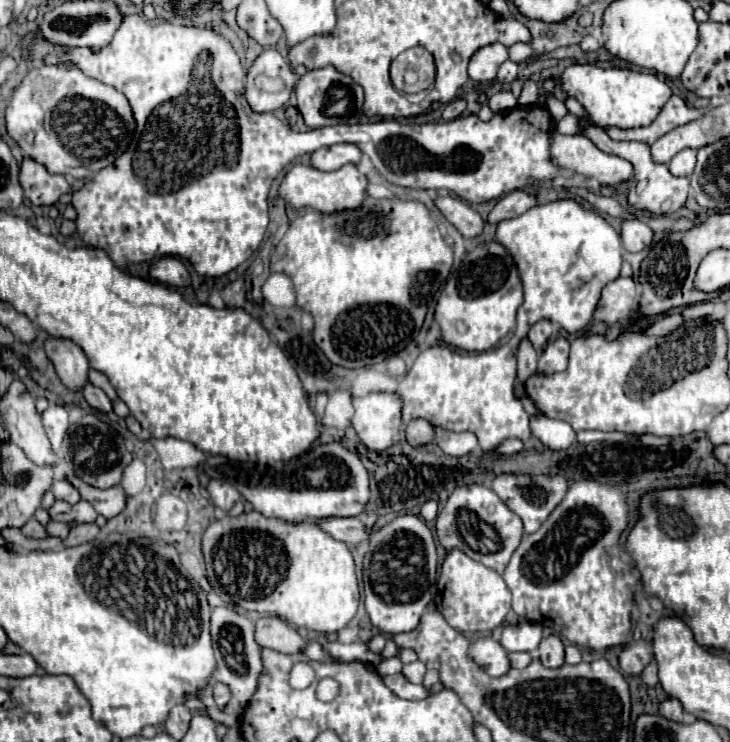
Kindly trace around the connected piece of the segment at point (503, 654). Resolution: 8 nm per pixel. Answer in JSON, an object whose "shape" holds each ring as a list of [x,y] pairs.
{"shape":[[[492,636],[476,638],[470,646],[470,656],[474,658],[476,664],[480,664],[494,678],[508,674],[508,670],[512,668],[508,660],[508,652]]]}

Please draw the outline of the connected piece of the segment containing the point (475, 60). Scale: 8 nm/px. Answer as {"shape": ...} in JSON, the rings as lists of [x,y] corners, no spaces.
{"shape":[[[500,42],[488,44],[488,46],[480,48],[476,52],[476,56],[472,56],[468,74],[476,82],[490,82],[496,78],[500,64],[506,60],[508,60],[508,48],[504,44],[500,44]]]}

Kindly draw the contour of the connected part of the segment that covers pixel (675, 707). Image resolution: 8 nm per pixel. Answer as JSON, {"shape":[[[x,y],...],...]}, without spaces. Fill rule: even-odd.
{"shape":[[[668,696],[664,702],[660,702],[660,708],[658,712],[670,720],[676,720],[676,722],[682,722],[682,716],[684,716],[684,710],[682,710],[682,704],[680,700]]]}

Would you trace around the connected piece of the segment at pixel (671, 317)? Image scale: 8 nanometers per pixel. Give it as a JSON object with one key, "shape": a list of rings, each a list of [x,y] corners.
{"shape":[[[662,314],[656,322],[642,328],[642,334],[646,334],[646,336],[666,336],[672,330],[676,330],[682,322],[684,322],[682,314]]]}

